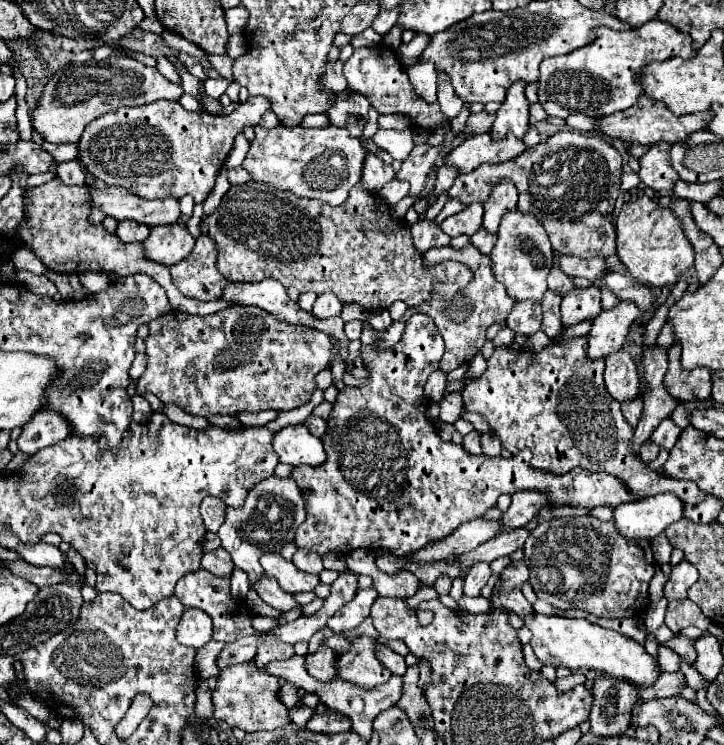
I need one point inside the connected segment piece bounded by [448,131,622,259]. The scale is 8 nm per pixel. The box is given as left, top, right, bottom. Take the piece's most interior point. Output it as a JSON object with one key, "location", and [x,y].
{"location":[570,182]}

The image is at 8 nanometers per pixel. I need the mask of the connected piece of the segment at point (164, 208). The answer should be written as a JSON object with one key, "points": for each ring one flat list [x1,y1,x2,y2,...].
{"points":[[110,185,104,191,90,187,90,209,100,209,118,221,134,219,150,227,176,223,180,219,178,199,166,197,148,201,142,197,134,197,134,193,118,185]]}

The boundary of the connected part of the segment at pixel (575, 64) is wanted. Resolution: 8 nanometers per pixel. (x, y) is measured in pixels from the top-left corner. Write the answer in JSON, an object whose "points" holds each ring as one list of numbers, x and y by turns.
{"points":[[660,19,648,21,646,25,638,27,638,29,626,29,626,31,612,31,608,27,598,27,594,29,596,39,566,55,546,58,540,65,540,79,538,79,538,103,544,107,544,111,552,117,560,117,566,119,568,115,574,113,582,113,588,117,604,117,604,115,612,115,616,111,628,109,636,103,638,95,642,93,640,85,634,81,634,75,650,61,664,61,668,57,684,57,690,59,696,55,696,51,692,49,692,39,686,33,680,33,678,29,674,29,668,23,662,23]]}

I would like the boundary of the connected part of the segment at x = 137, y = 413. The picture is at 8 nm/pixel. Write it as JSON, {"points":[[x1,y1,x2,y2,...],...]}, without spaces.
{"points":[[132,395,132,407,134,407,134,415,132,415,132,419,134,419,136,423,148,421,152,409,150,409,150,403,148,403,142,395]]}

